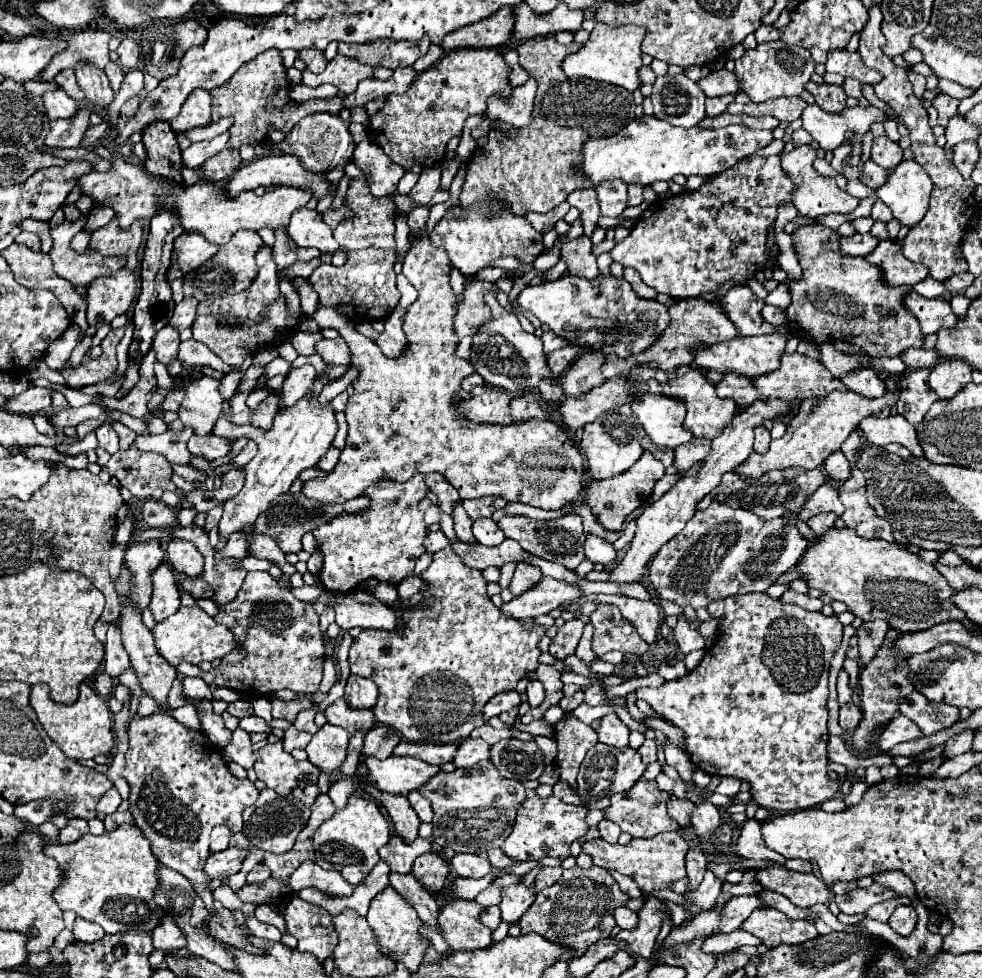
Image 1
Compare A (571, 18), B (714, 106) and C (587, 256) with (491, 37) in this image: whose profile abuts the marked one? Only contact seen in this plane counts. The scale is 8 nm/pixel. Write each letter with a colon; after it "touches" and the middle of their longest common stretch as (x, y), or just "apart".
A: touches (511, 24)
B: apart
C: apart

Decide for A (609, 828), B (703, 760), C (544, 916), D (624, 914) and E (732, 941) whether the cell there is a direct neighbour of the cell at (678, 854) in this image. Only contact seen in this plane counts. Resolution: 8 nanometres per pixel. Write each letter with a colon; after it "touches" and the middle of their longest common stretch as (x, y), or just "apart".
A: touches (607, 841)
B: apart
C: touches (602, 866)
D: apart
E: apart

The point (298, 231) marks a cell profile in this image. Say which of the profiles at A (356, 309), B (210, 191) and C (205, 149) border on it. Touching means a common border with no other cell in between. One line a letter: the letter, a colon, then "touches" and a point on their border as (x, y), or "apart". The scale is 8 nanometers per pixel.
A: touches (336, 239)
B: touches (292, 214)
C: apart

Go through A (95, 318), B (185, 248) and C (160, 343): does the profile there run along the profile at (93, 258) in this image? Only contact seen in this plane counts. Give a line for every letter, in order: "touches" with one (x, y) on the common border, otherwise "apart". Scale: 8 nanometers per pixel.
A: touches (105, 274)
B: apart
C: apart

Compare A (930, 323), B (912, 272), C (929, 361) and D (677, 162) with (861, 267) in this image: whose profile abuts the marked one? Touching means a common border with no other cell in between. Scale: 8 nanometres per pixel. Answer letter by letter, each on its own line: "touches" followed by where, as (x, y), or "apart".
A: touches (913, 314)
B: touches (883, 275)
C: touches (910, 349)
D: apart

